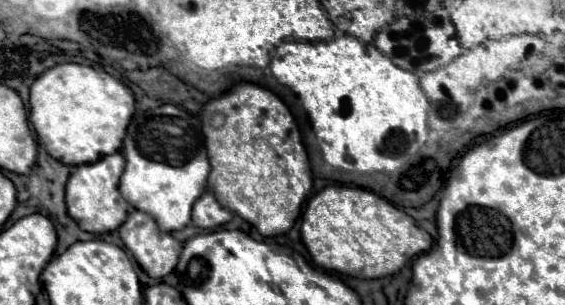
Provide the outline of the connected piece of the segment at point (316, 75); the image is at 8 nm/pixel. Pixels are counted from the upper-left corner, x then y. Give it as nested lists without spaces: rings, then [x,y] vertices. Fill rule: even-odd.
[[[341,35],[331,41],[319,43],[285,41],[271,53],[269,69],[279,83],[289,87],[301,99],[301,105],[309,115],[311,127],[321,147],[323,159],[335,169],[357,173],[391,173],[405,165],[427,141],[429,101],[419,85],[419,77],[397,67],[371,43],[363,43],[351,35]]]

